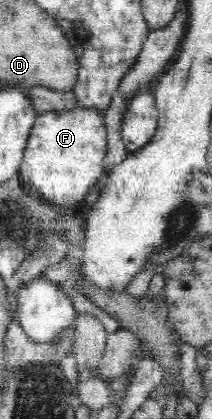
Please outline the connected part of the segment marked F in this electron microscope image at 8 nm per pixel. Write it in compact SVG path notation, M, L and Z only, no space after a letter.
M79 106L73 111L38 115L23 153L18 176L26 188L46 203L70 208L84 200L100 179L107 154L105 113Z

